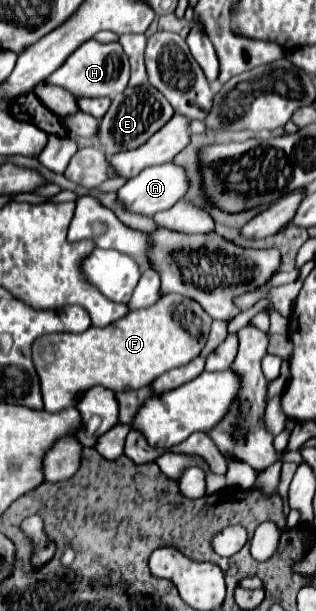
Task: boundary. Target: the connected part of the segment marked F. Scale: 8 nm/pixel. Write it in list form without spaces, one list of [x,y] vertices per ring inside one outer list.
[[[166,294],[156,304],[132,310],[124,318],[104,326],[88,328],[82,334],[48,334],[32,344],[32,362],[36,366],[44,410],[60,412],[76,406],[86,390],[104,386],[114,392],[148,386],[160,374],[188,364],[200,354],[210,332],[212,318],[192,298]]]

